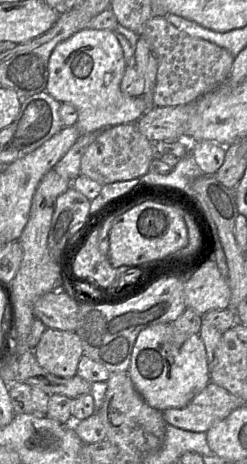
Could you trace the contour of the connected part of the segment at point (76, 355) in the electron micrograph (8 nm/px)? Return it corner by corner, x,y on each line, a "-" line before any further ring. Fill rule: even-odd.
46,328
34,349
38,364
49,373
70,378
77,375
83,354
82,342
76,331

